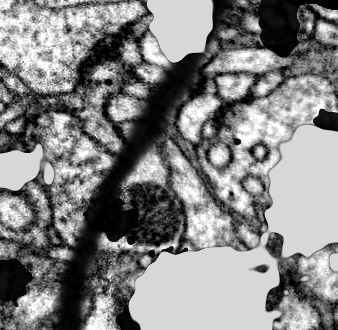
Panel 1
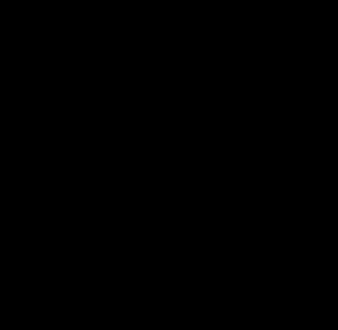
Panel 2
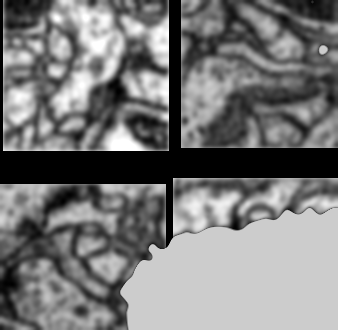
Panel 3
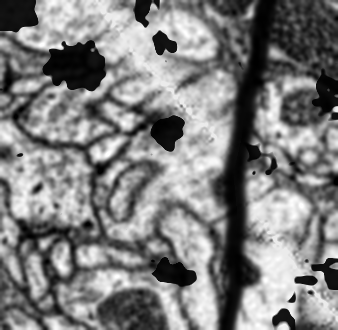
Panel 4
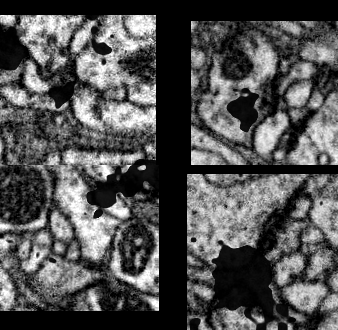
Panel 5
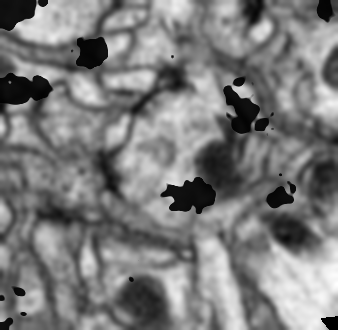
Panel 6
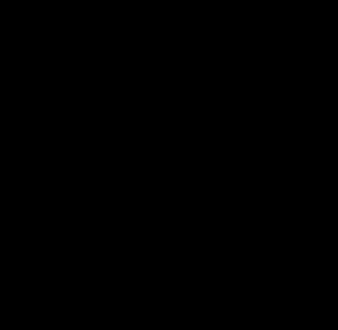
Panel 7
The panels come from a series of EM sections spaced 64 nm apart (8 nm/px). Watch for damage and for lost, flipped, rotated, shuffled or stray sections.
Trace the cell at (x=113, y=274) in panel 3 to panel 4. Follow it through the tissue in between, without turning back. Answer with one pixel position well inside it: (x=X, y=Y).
(x=133, y=93)

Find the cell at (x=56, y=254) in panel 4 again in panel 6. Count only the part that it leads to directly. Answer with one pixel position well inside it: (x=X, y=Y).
(x=89, y=267)

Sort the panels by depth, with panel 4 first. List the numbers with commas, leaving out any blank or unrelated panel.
4, 6, 5, 1, 3

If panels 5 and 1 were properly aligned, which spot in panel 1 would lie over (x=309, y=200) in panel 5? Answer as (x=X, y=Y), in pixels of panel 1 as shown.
(x=144, y=35)

